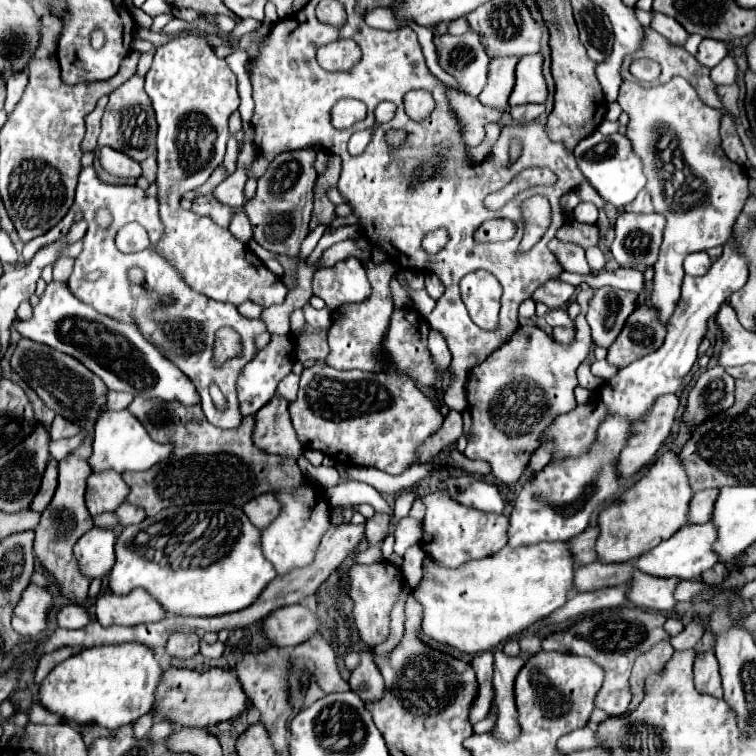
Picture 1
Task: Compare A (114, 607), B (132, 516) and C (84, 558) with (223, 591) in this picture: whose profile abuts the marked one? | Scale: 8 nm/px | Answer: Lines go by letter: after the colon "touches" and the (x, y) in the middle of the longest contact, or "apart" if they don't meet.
A: touches (147, 594)
B: touches (135, 523)
C: touches (114, 555)

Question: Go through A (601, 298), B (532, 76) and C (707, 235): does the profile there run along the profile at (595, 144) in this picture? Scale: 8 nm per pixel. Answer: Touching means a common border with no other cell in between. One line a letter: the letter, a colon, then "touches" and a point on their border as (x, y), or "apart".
A: apart
B: apart
C: touches (638, 157)

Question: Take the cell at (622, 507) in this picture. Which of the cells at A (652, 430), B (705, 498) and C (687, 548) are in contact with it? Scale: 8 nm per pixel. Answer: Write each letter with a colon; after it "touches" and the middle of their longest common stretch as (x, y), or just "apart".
A: touches (653, 459)
B: touches (687, 508)
C: touches (658, 543)

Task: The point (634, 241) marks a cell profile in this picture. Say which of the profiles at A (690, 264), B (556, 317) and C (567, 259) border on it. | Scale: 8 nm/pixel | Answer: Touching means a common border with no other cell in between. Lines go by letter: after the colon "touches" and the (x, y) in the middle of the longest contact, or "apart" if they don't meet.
A: apart
B: apart
C: apart

